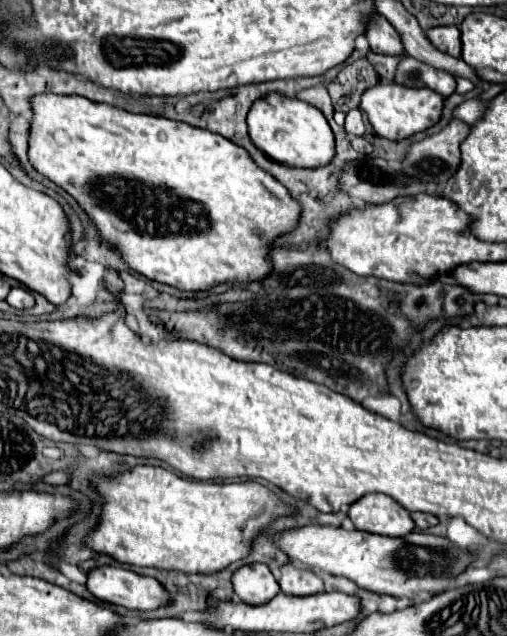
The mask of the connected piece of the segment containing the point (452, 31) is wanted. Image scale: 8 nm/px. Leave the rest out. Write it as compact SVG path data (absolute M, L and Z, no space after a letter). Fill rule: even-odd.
M437 26L437 28L429 28L427 30L427 38L431 40L431 44L455 58L461 58L461 32L457 26Z

